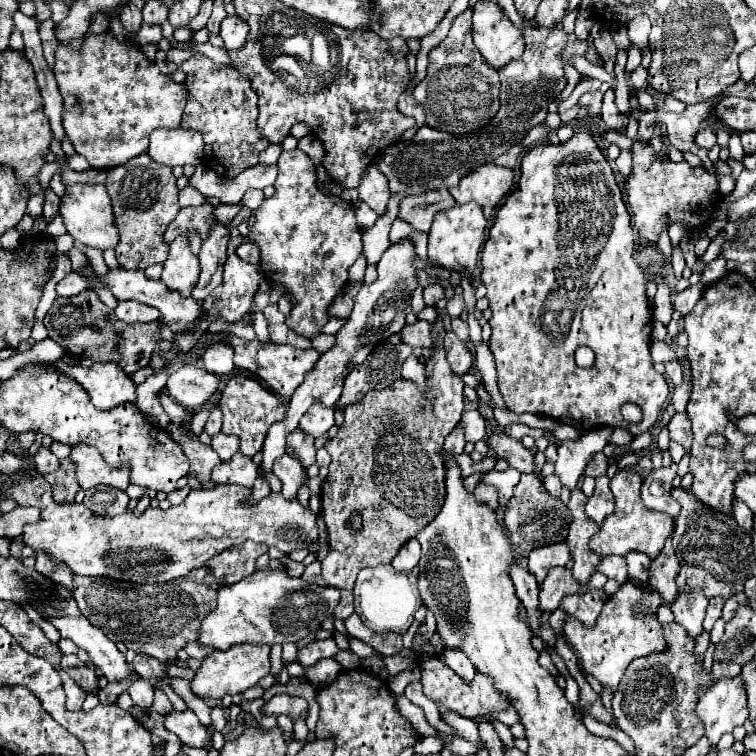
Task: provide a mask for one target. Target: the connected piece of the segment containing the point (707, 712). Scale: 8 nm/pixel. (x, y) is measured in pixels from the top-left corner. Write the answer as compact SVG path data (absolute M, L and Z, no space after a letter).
M741 675L731 679L719 679L697 703L697 715L705 723L705 735L713 745L721 735L731 733L735 727L749 719L747 691Z

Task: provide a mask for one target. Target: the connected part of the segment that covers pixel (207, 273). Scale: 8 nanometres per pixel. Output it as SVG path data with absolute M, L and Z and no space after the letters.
M213 225L207 239L203 241L203 247L199 251L201 261L201 281L195 285L191 297L197 301L203 301L211 295L215 287L223 283L223 265L227 259L227 241L229 241L229 229L223 225Z

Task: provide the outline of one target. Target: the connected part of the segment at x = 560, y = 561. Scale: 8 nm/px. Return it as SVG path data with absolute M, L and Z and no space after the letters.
M547 545L545 549L533 549L529 553L529 571L535 575L537 585L541 585L541 581L545 579L545 575L549 573L549 569L553 567L565 567L571 561L569 557L569 547L563 545Z

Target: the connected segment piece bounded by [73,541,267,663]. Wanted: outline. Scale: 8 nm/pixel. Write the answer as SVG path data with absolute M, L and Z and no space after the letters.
M245 541L237 547L225 549L223 553L213 557L211 561L193 569L193 573L173 579L173 581L167 581L165 585L139 585L139 583L131 583L131 581L113 581L109 577L79 577L79 575L75 575L77 589L73 589L73 597L75 597L81 613L91 621L91 625L105 631L111 641L115 641L115 643L123 641L127 645L127 649L133 649L135 653L143 651L143 653L159 659L161 663L167 663L167 661L175 659L177 651L183 649L189 641L197 639L197 629L201 627L205 613L209 613L209 609L213 609L213 605L215 605L217 589L221 585L233 585L233 583L245 579L247 575L251 575L255 571L257 557L263 555L265 551L267 551L267 545Z

